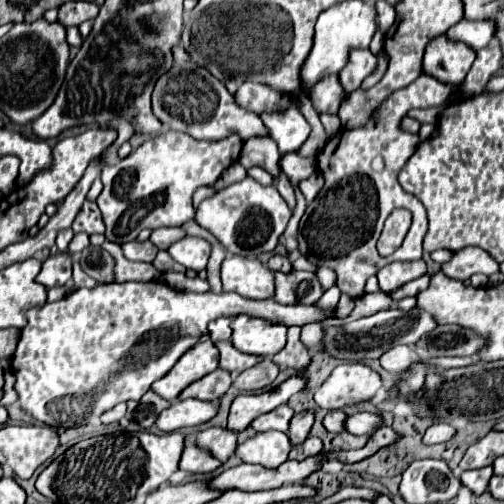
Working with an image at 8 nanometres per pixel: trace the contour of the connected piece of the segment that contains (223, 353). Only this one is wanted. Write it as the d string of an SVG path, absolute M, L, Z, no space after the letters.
M216 341L214 343L220 351L220 367L230 371L230 373L242 373L248 367L254 367L262 357L256 355L244 355L238 349L234 349L234 345L230 341Z

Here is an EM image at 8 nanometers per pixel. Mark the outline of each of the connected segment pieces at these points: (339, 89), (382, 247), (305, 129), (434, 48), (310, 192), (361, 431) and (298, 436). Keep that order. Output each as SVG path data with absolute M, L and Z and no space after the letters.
M330 75L312 87L310 101L318 113L336 113L344 95L346 93L344 87L340 85L338 75Z
M404 209L394 211L384 223L382 235L378 239L378 253L392 255L402 245L408 229L410 229L410 213Z
M296 107L290 109L290 113L282 113L282 117L270 113L270 117L262 117L262 121L270 129L270 137L276 141L280 153L296 153L310 135L310 125Z
M446 35L434 37L424 53L424 73L438 81L460 85L472 67L476 53L462 41L450 41Z
M314 173L312 177L308 177L306 181L300 183L300 189L302 189L304 197L306 197L306 203L310 203L318 195L318 191L322 189L322 185L324 185L324 177L320 173Z
M356 413L350 415L344 423L344 429L352 435L372 435L376 427L380 427L382 417L374 413Z
M304 411L294 415L294 421L290 423L290 433L288 433L292 445L302 443L308 437L312 425L314 425L314 411Z

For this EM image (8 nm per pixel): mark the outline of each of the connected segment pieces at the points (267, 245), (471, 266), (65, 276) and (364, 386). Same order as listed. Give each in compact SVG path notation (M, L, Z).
M246 177L218 191L214 197L204 199L196 209L194 221L200 227L208 229L232 255L258 257L260 253L268 253L276 249L278 239L284 233L290 215L292 211L288 209L286 201L282 199L282 195L274 185L264 187L254 179Z
M470 247L470 249L462 249L462 253L454 253L454 257L442 265L442 271L448 277L464 281L472 273L490 276L498 272L498 263L488 253L482 253L482 249Z
M54 253L42 263L42 271L36 283L46 285L46 289L56 285L70 285L72 281L72 257L68 253Z
M342 363L314 389L314 401L322 409L342 409L346 405L372 399L382 389L380 375L362 363Z

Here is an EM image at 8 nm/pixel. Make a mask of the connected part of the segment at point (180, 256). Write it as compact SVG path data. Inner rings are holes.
M186 235L184 239L170 245L168 253L172 255L174 261L184 265L186 269L202 271L202 269L206 269L206 263L210 257L210 245L200 237L188 237Z

